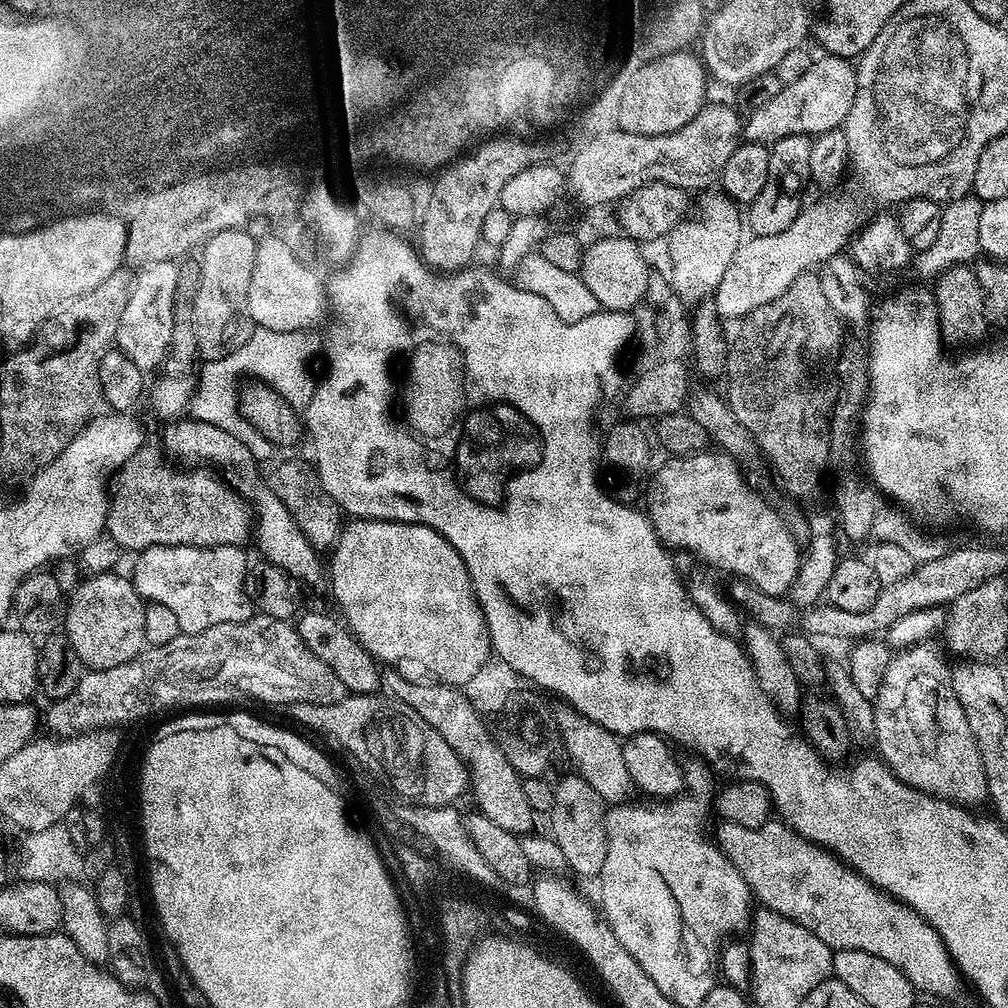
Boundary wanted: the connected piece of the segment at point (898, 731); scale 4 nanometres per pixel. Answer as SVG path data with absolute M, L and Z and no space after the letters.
M913 646L897 651L893 655L892 661L888 663L888 669L882 678L882 686L874 697L876 711L874 714L874 726L876 727L874 744L880 747L881 753L879 752L879 755L882 757L884 763L888 765L888 769L904 784L909 784L911 788L917 788L919 792L925 792L943 800L950 800L953 804L980 806L976 804L985 803L988 800L988 783L986 782L986 770L982 766L982 754L974 742L974 734L970 730L970 722L966 722L966 714L962 714L962 706L954 694L949 665L947 663L944 665L943 658L934 649L928 647Z

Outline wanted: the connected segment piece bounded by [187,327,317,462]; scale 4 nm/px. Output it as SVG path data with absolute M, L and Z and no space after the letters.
M259 327L252 331L254 332L245 338L244 345L234 349L229 356L224 356L221 360L208 360L201 368L199 365L187 415L198 422L210 422L210 426L218 426L218 430L226 430L226 434L238 438L238 442L250 450L257 462L264 462L274 453L274 445L262 438L262 434L258 434L258 430L240 412L238 385L242 378L269 384L278 394L282 394L286 402L290 402L290 406L298 410L308 407L317 381L314 376L312 380L312 364L308 361L308 336L303 331L279 333Z

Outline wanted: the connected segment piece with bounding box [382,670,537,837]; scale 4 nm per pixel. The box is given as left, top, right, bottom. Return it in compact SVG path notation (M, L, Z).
M395 670L383 673L382 688L391 699L418 714L418 718L422 718L422 722L433 728L444 739L446 746L458 754L467 767L470 791L475 807L482 815L497 826L502 826L502 830L510 830L510 834L518 837L524 837L537 827L528 792L524 789L525 781L516 771L515 763L511 759L508 761L504 753L507 751L497 744L485 717L476 712L461 689L447 688L441 684L415 684Z

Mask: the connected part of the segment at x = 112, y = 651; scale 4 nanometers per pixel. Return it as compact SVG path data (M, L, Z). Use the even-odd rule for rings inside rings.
M115 571L97 572L81 579L68 601L68 616L64 619L63 631L67 635L70 646L74 646L81 665L88 670L110 670L114 666L122 666L122 662L130 662L146 647L146 614L144 613L146 601L138 594L138 590L127 575L116 575Z

